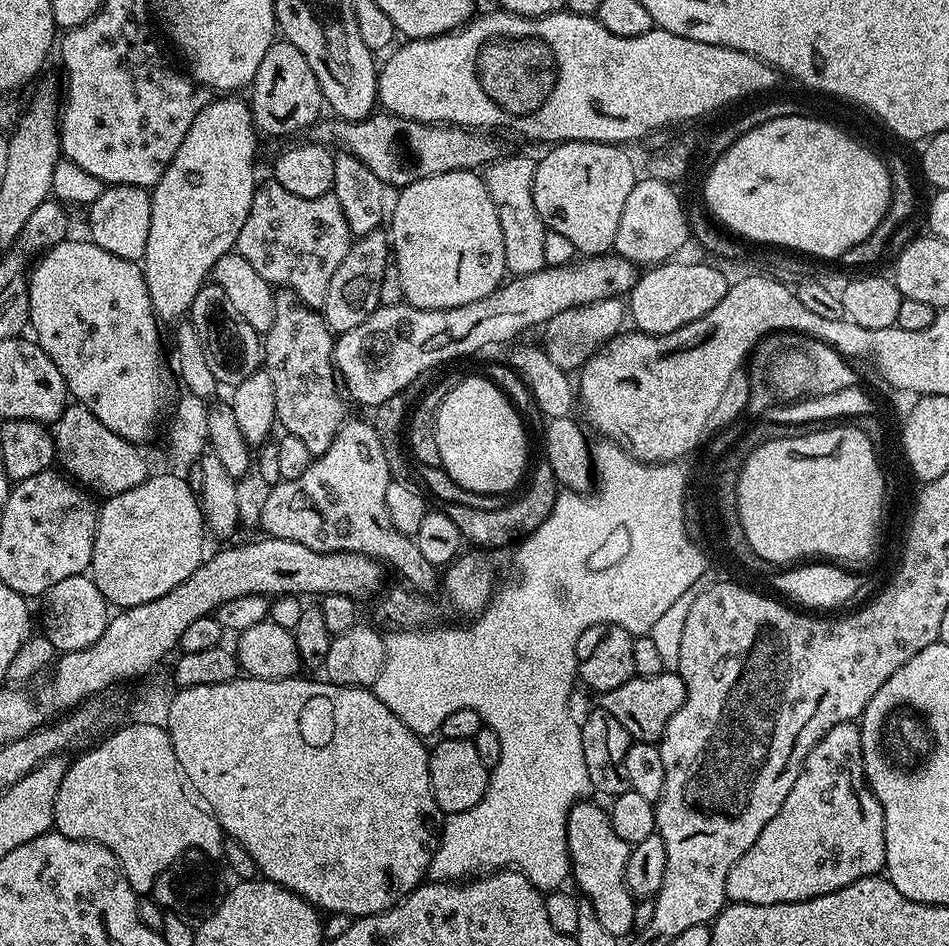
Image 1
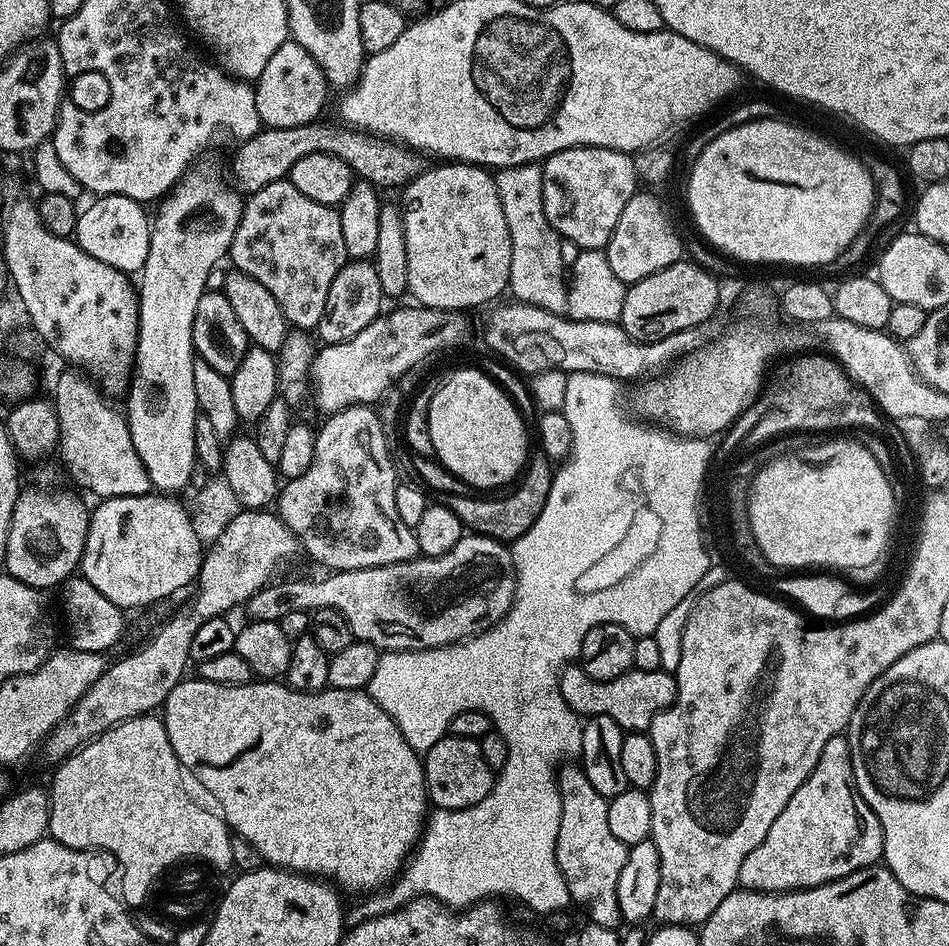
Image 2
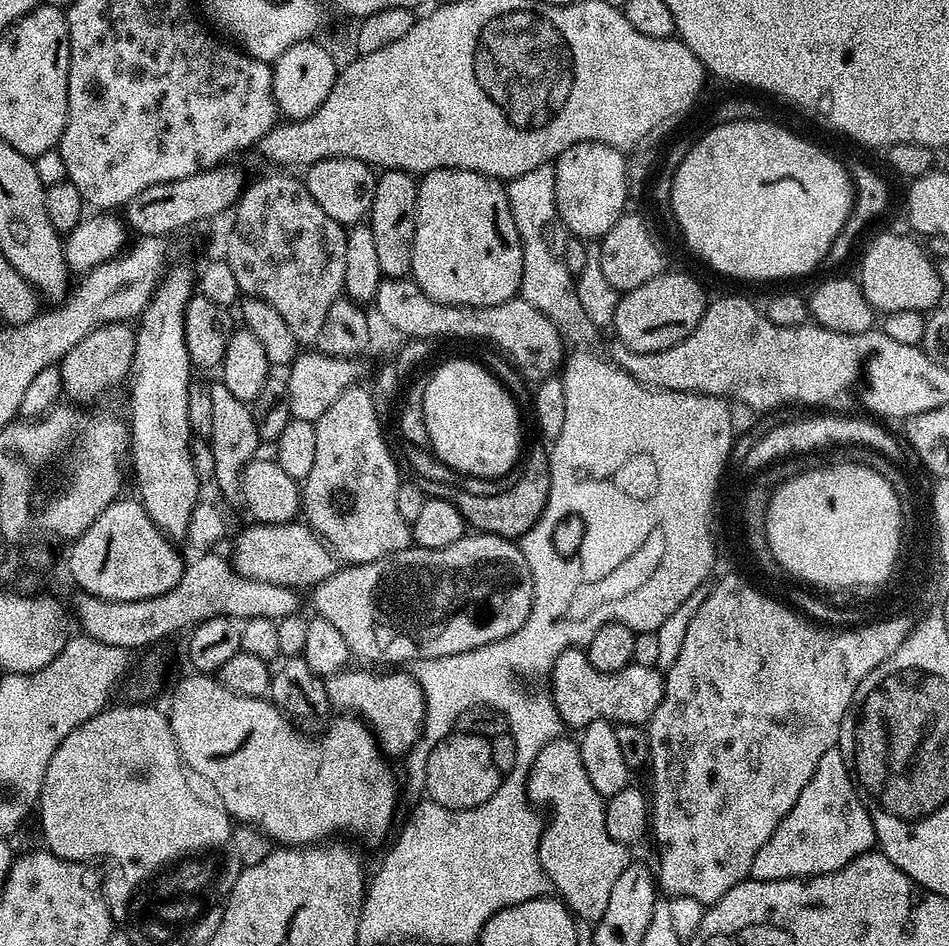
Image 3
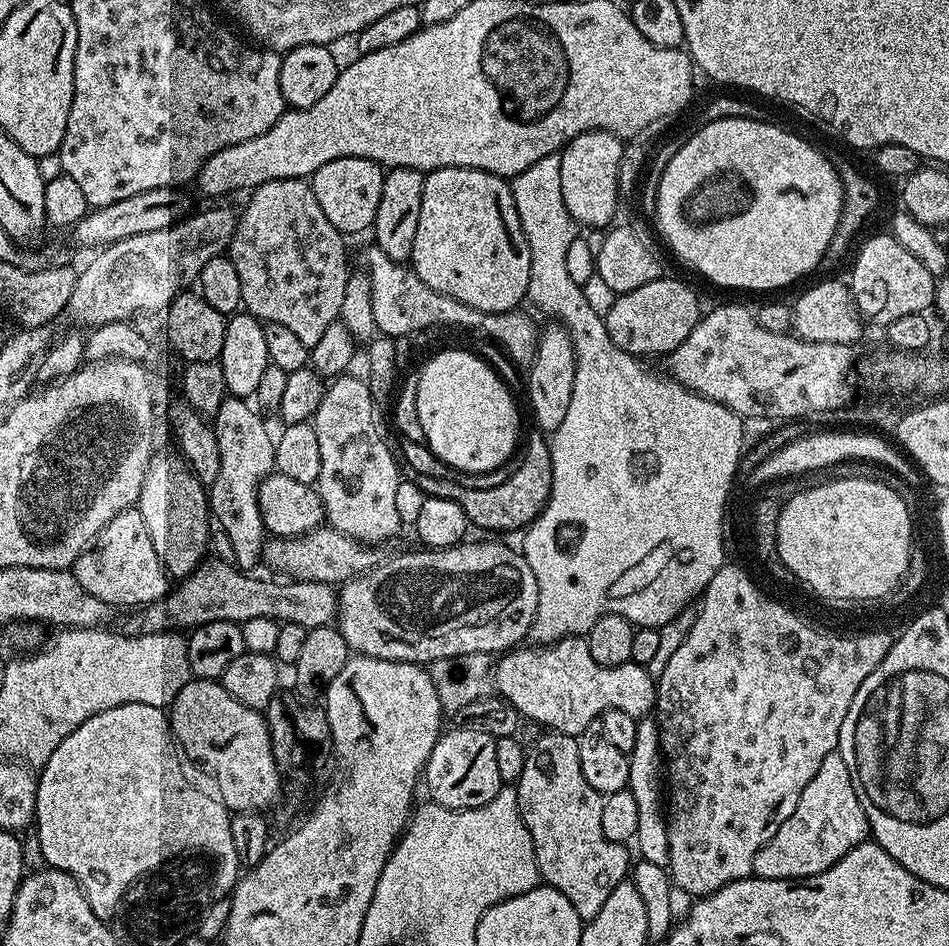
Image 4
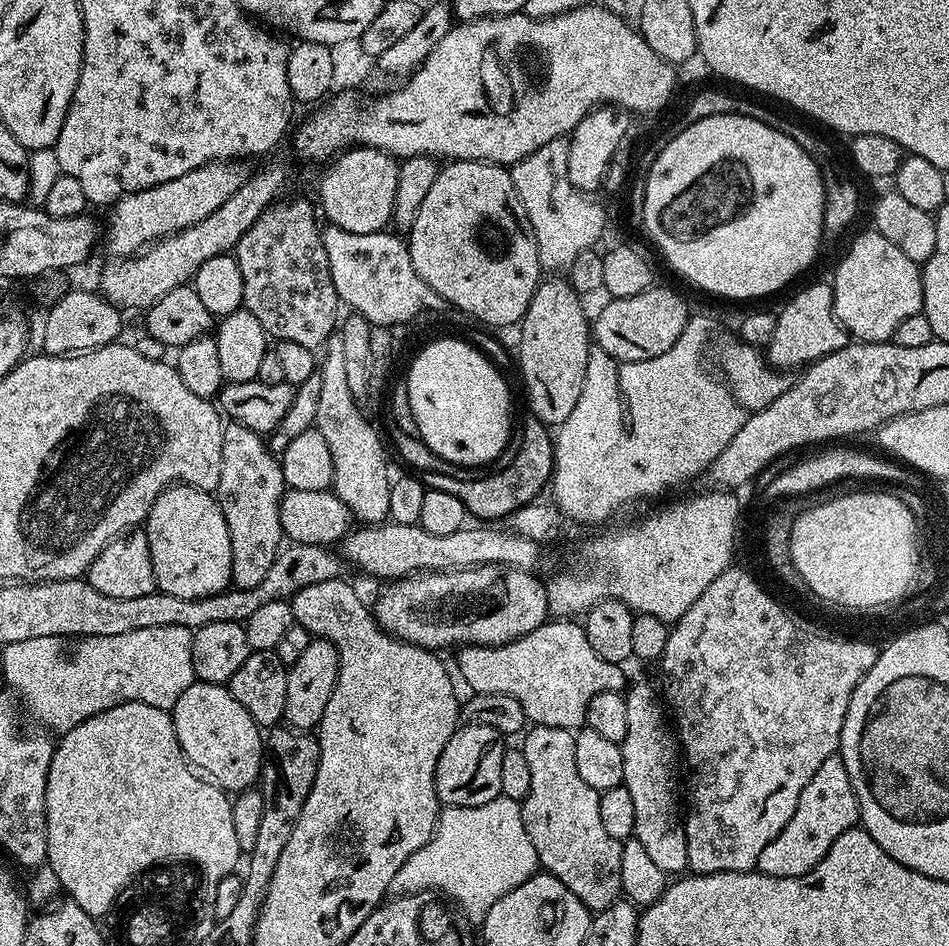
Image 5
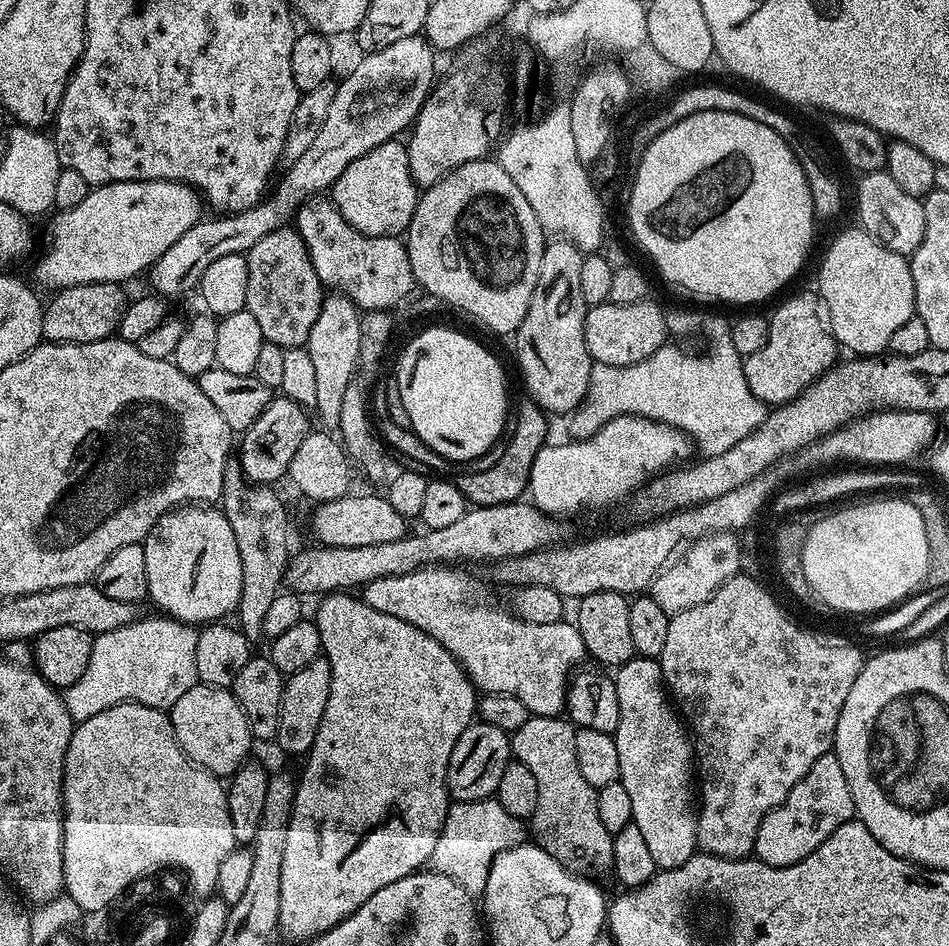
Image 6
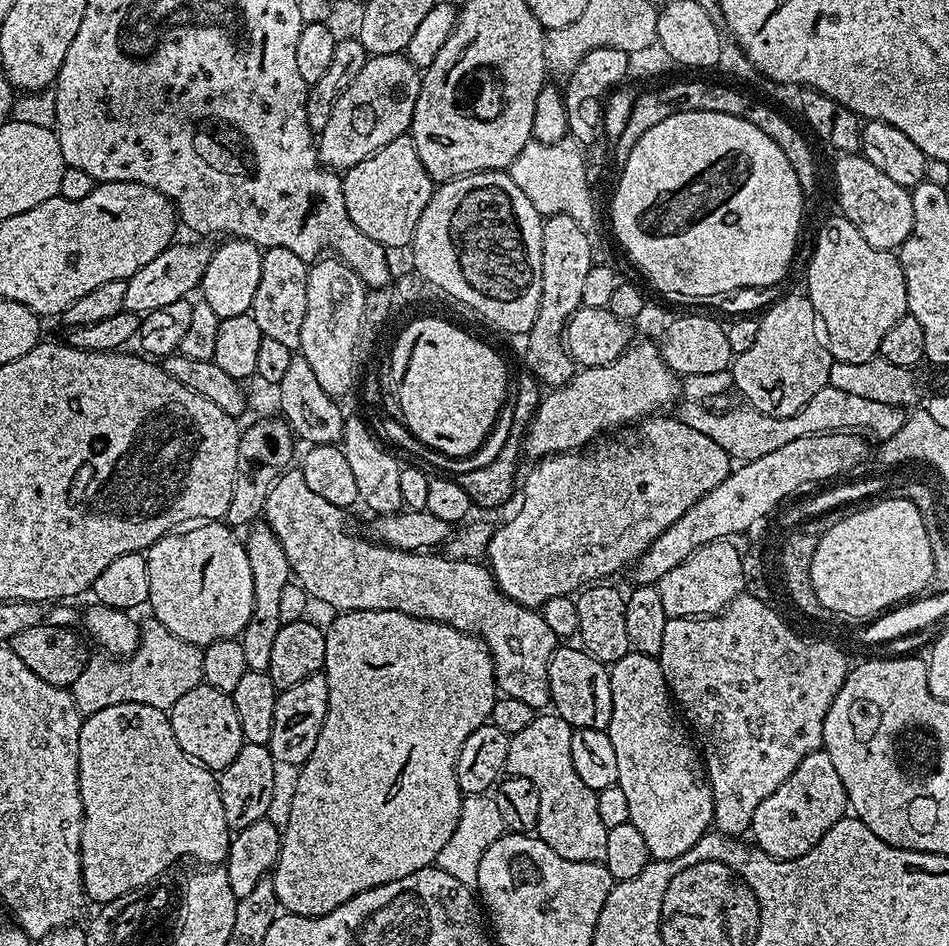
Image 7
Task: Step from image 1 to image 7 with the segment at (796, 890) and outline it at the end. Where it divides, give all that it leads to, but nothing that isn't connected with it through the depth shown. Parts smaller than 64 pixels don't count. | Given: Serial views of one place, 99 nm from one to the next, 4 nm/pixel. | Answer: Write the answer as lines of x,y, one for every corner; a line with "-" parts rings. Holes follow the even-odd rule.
826,751
815,752
802,762
798,762
798,770
770,794
770,798
762,798
754,810
754,818
750,829
755,847
760,848
775,860
793,860
809,852
813,846
849,811
848,795
842,786
842,778
838,778
838,769
830,762
830,754

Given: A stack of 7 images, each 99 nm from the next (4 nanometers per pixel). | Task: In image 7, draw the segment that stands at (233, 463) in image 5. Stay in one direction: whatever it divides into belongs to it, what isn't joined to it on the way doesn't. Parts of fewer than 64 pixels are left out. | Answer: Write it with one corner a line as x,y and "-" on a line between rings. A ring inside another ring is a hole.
253,523
247,532
248,536
245,535
243,541
246,554
250,558
250,574
254,577
254,610
250,614
250,622
246,622
244,631
240,633
238,639
246,657
248,670
267,672
274,638
282,623
280,618
282,590
286,590
286,586
293,579
293,574
291,566
286,562
286,550
282,550
282,542
278,542
268,524

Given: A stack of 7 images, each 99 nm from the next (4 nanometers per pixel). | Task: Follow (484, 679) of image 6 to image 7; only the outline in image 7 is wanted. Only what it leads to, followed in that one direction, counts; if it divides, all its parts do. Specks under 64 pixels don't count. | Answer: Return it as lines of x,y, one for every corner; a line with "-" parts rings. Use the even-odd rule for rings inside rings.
296,466
289,467
288,471
280,475
266,498
263,523
268,524
278,542
282,542
282,550
286,550
286,562
292,568
295,583
313,601
321,600
326,607
336,608
332,610
337,613
394,610
423,620
449,624
459,632
471,632
479,636
488,647
496,675
496,687
503,695
518,698
526,702
526,706
537,710
549,707
548,663
556,653
558,637
554,630
550,630
550,626
546,626
543,615
537,609
522,606
500,591
496,587
496,579
483,563
455,560
447,554
433,554
431,551
403,552
368,538
363,540
348,532
344,516
345,509
326,502
326,498
321,498
319,494
314,494
314,490
310,490
306,478
302,478
300,469

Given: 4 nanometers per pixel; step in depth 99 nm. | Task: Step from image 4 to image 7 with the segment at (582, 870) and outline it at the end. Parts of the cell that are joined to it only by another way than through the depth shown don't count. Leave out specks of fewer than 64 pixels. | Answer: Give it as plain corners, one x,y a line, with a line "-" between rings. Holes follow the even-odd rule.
537,714
530,726
511,736
506,754
506,772
509,776
530,778
538,786
538,822
535,835
550,849
572,862
603,862
606,858
608,828
602,826
598,815
596,792
582,782
574,770
574,754
570,754
573,727
561,716

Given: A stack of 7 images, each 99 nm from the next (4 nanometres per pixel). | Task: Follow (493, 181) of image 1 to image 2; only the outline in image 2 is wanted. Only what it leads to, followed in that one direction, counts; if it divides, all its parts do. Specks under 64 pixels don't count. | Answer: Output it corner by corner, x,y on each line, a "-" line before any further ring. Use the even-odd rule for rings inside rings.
539,163
502,168
495,173
498,198
502,198
502,210
506,214
506,226
510,226
510,278
508,292
517,301
527,302
542,310
550,310
559,316
568,311
569,281
562,262
562,237
550,226
546,218
546,206
542,200
543,167

